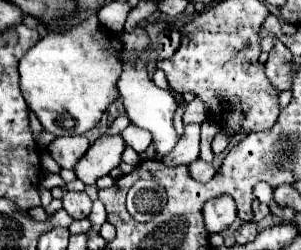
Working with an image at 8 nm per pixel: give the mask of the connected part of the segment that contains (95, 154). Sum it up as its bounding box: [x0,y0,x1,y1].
[74,133,126,185]

